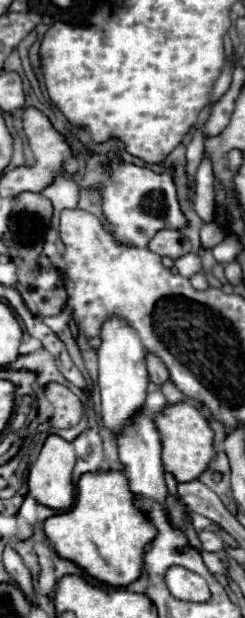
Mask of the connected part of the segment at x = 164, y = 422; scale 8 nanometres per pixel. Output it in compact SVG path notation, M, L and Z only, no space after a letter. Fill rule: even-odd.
M180 402L180 404L172 404L166 406L162 412L158 412L154 416L154 424L160 432L162 438L162 462L166 472L170 472L178 484L182 482L192 482L196 480L202 472L206 472L212 456L214 456L214 448L212 448L212 430L206 422L206 418L190 404Z

